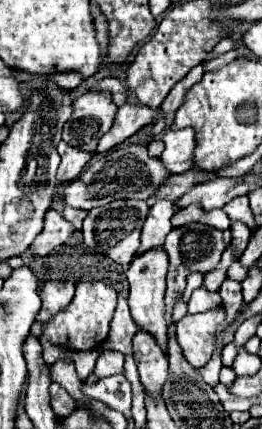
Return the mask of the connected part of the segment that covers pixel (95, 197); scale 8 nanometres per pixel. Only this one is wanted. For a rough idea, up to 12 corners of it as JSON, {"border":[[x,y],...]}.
{"border":[[145,144],[95,154],[65,204],[147,200],[171,174]]}

